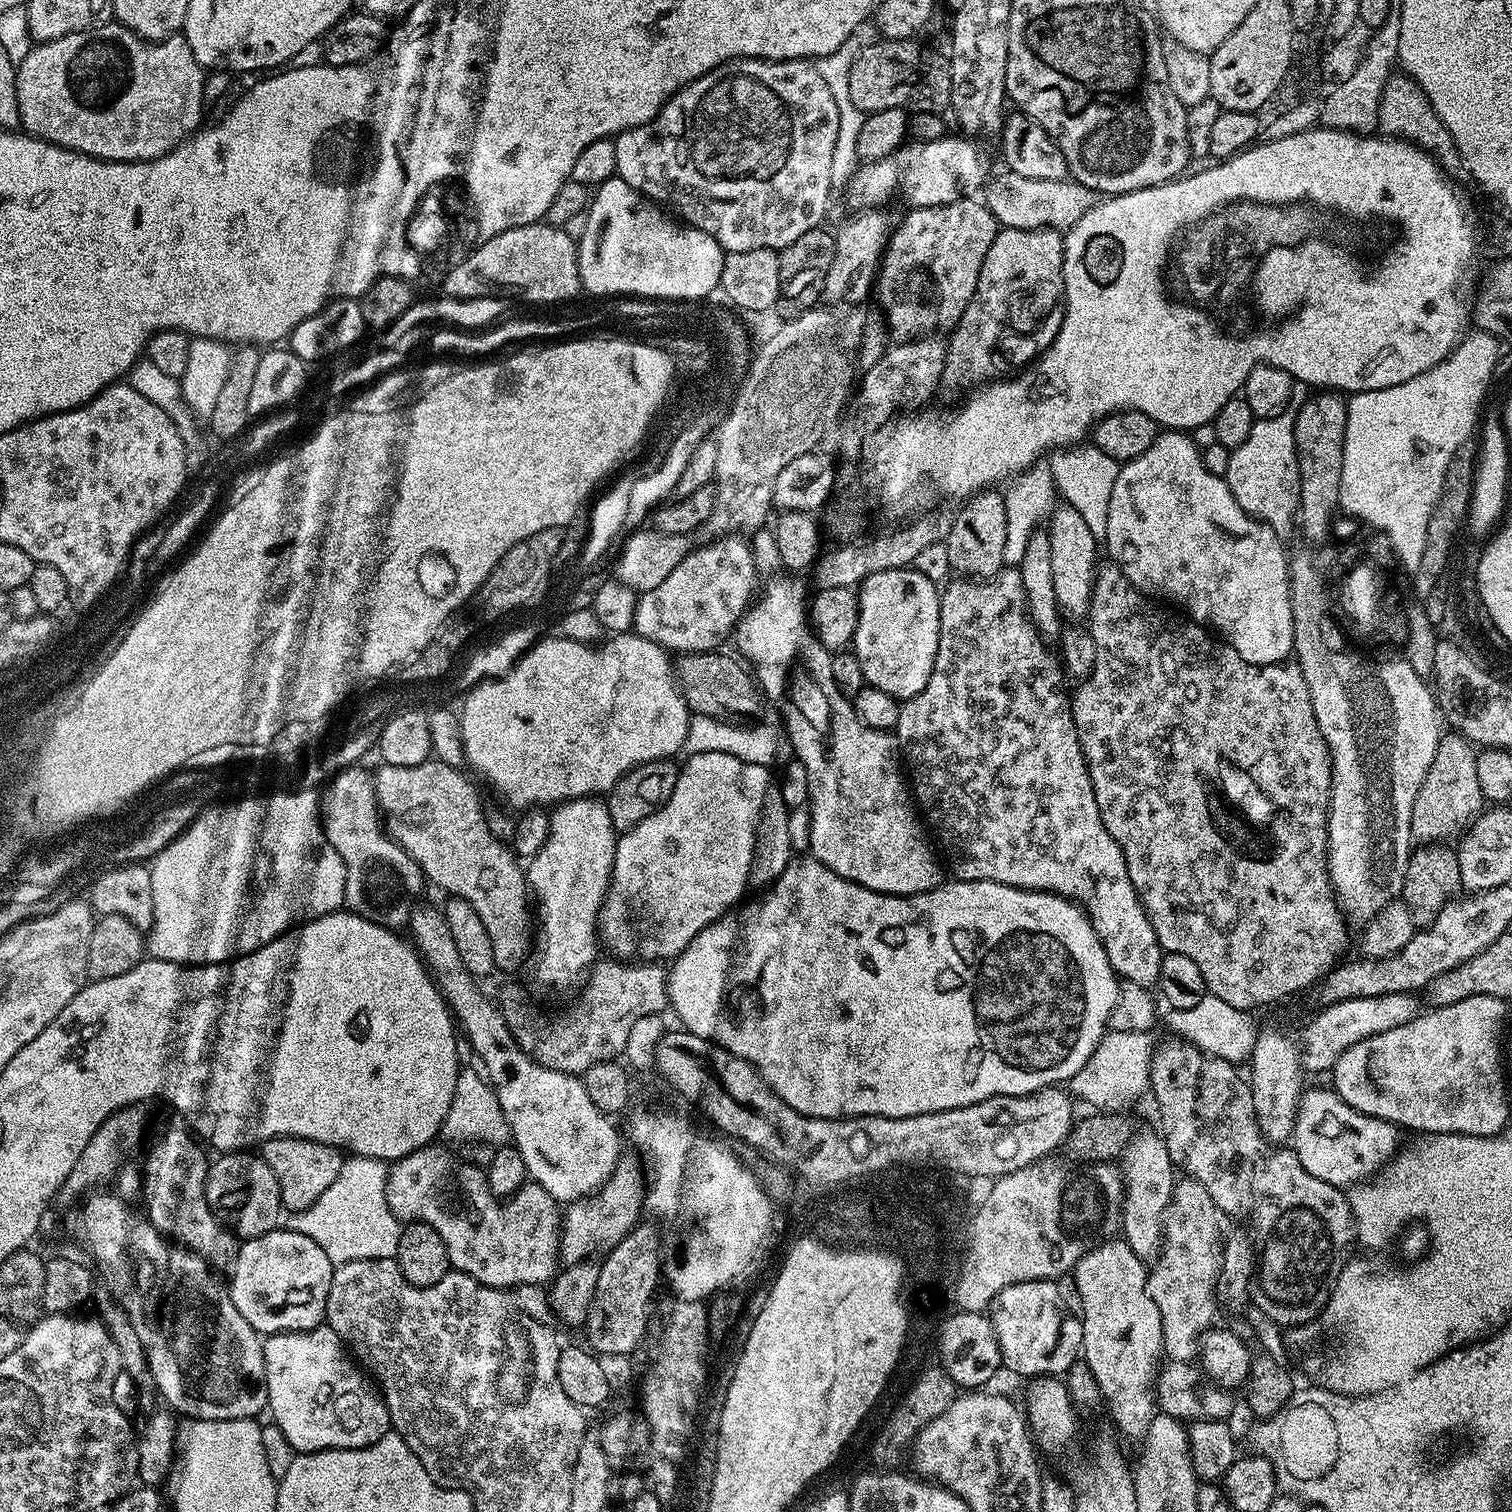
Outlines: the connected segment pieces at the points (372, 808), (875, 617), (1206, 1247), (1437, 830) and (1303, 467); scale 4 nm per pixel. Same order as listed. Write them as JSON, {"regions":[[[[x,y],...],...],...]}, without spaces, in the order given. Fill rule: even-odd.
{"regions":[[[[353,766],[344,768],[334,777],[327,781],[326,787],[323,789],[320,796],[320,814],[322,817],[322,823],[324,825],[324,833],[326,838],[330,842],[330,846],[334,846],[334,850],[338,850],[338,858],[342,858],[342,862],[346,866],[346,890],[344,891],[344,908],[347,911],[354,912],[358,916],[365,916],[367,920],[372,920],[376,924],[381,924],[383,928],[389,928],[391,930],[400,930],[407,925],[408,917],[412,914],[414,907],[414,901],[412,896],[416,896],[423,890],[424,884],[426,885],[426,877],[419,864],[416,863],[414,858],[410,858],[410,854],[406,854],[406,850],[402,850],[402,846],[396,843],[387,831],[382,827],[382,813],[380,806],[376,802],[376,782],[371,771],[367,772],[363,766]]],[[[912,566],[878,570],[859,583],[858,599],[858,626],[850,648],[858,666],[862,666],[865,685],[882,690],[882,694],[892,696],[897,702],[909,700],[924,689],[930,670],[934,670],[940,633],[940,592],[937,585]]],[[[1180,1178],[1175,1181],[1168,1209],[1164,1212],[1164,1227],[1160,1254],[1156,1257],[1148,1273],[1148,1293],[1162,1314],[1162,1334],[1164,1335],[1164,1352],[1169,1361],[1192,1362],[1197,1359],[1200,1336],[1213,1327],[1212,1315],[1216,1312],[1217,1275],[1222,1259],[1221,1249],[1216,1248],[1216,1203],[1206,1194],[1202,1185],[1191,1178]]],[[[1441,735],[1434,762],[1430,762],[1430,770],[1418,790],[1418,798],[1414,798],[1412,835],[1420,842],[1444,842],[1455,832],[1463,833],[1486,804],[1475,766],[1477,749],[1465,737],[1451,735]]],[[[1320,390],[1315,395],[1313,400],[1312,397],[1305,399],[1304,405],[1297,411],[1293,426],[1300,471],[1298,526],[1300,522],[1300,528],[1310,542],[1330,536],[1328,527],[1332,524],[1332,511],[1337,511],[1340,503],[1344,435],[1348,417],[1348,405],[1343,395],[1332,390]]]]}

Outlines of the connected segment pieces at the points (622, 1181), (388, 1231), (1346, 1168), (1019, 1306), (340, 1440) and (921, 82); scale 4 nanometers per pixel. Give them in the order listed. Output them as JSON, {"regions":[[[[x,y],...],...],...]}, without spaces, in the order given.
{"regions":[[[[627,1158],[616,1163],[611,1178],[606,1181],[598,1193],[590,1197],[571,1202],[561,1219],[559,1250],[557,1257],[566,1266],[583,1263],[591,1259],[592,1254],[607,1254],[616,1248],[622,1238],[629,1235],[641,1221],[640,1212],[646,1206],[646,1179],[638,1163]]],[[[349,1155],[340,1168],[338,1178],[330,1182],[322,1198],[318,1198],[318,1202],[304,1212],[291,1213],[286,1220],[287,1227],[318,1242],[333,1265],[351,1260],[386,1260],[395,1257],[402,1224],[384,1200],[385,1179],[385,1161]]],[[[1305,1087],[1296,1101],[1290,1150],[1302,1162],[1306,1174],[1348,1190],[1375,1177],[1395,1157],[1402,1144],[1400,1134],[1401,1129],[1390,1121],[1351,1108],[1331,1087]]],[[[1031,1280],[1006,1286],[992,1299],[990,1321],[1000,1347],[1000,1359],[1003,1367],[1016,1376],[1035,1378],[1065,1371],[1063,1358],[1052,1356],[1060,1340],[1060,1292],[1056,1286],[1050,1280]]],[[[333,1328],[277,1332],[269,1335],[263,1345],[267,1411],[272,1412],[271,1419],[297,1453],[325,1452],[327,1448],[369,1448],[389,1435],[388,1407],[384,1405],[383,1395],[350,1359]]],[[[877,39],[877,44],[868,44],[859,49],[850,66],[850,97],[858,110],[865,114],[878,110],[902,108],[909,113],[945,111],[952,102],[952,62],[947,55],[923,48],[920,42],[911,40]]]]}

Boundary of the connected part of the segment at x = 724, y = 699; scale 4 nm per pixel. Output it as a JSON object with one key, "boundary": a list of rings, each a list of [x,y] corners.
{"boundary":[[[713,650],[711,652],[690,652],[675,657],[674,679],[688,704],[689,713],[709,716],[725,722],[740,718],[736,716],[755,714],[760,700],[762,704],[761,689],[753,673],[735,655],[732,656],[727,656],[724,650]]]}

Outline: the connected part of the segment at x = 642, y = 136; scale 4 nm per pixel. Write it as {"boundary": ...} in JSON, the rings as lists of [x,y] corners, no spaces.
{"boundary":[[[737,58],[719,64],[685,88],[680,88],[660,108],[659,114],[649,124],[640,124],[637,128],[626,128],[615,137],[618,150],[616,175],[641,196],[660,206],[667,206],[685,225],[702,230],[718,241],[725,253],[759,248],[784,249],[801,238],[811,228],[821,227],[828,212],[828,199],[834,196],[830,180],[830,162],[833,161],[834,142],[838,133],[837,103],[826,86],[811,59],[799,60],[758,60],[755,58]]]}

